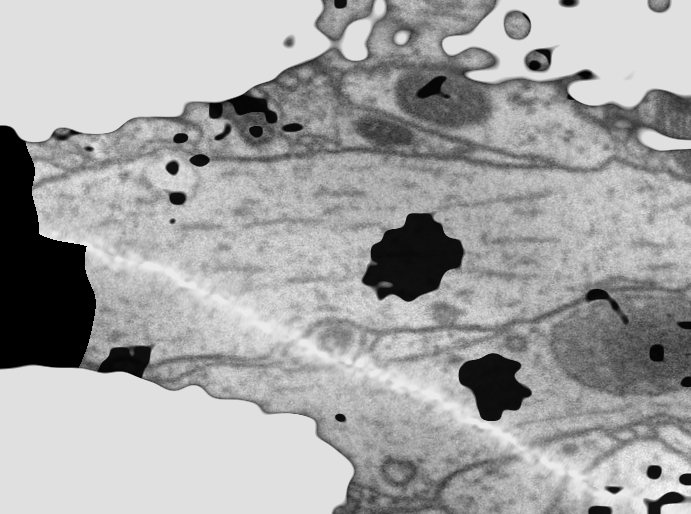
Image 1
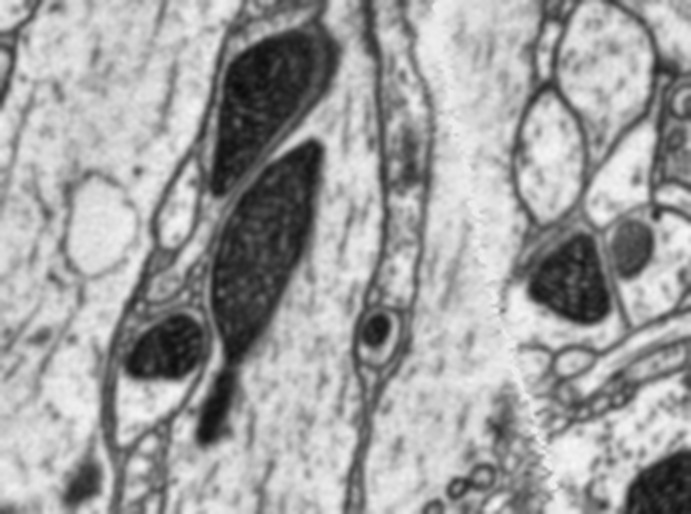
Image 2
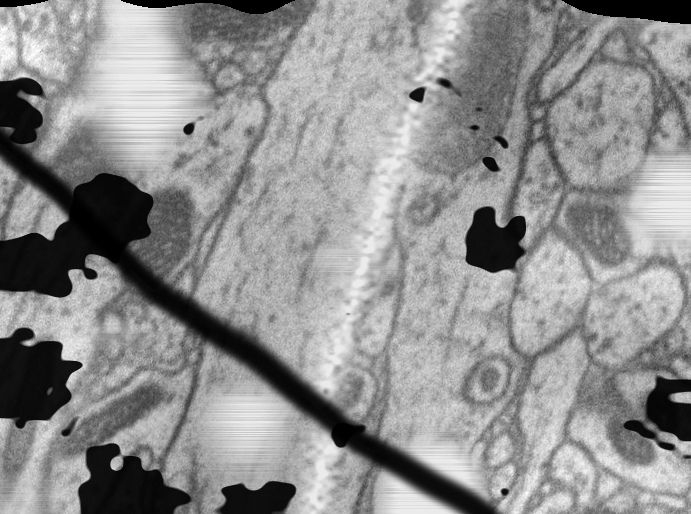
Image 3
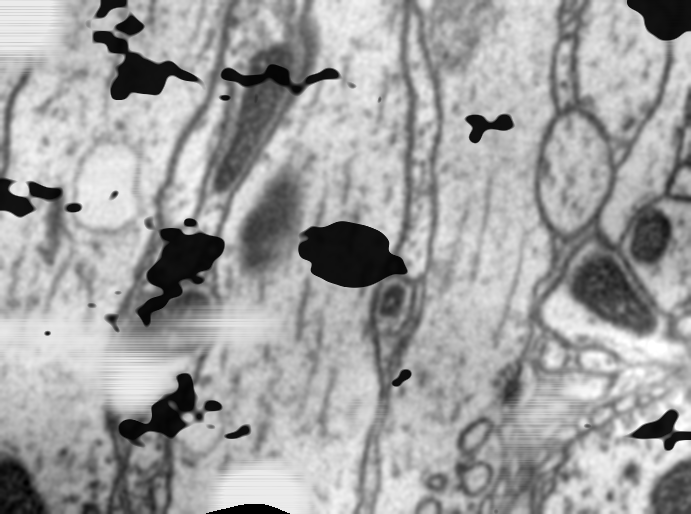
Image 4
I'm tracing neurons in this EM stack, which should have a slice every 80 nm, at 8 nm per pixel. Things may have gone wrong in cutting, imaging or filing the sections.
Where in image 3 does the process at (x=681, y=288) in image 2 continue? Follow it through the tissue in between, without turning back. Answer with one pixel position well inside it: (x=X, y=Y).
(x=623, y=318)

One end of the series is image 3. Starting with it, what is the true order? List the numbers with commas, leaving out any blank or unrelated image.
3, 1, 4, 2

